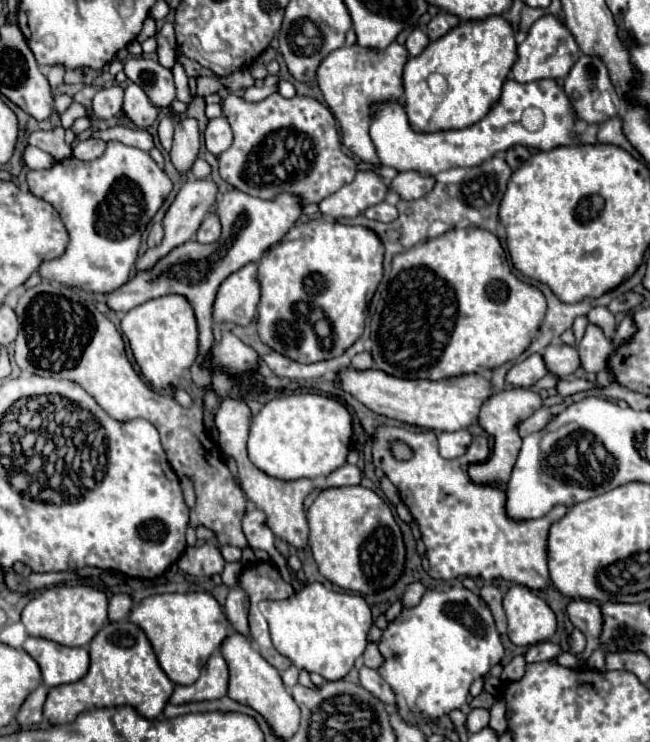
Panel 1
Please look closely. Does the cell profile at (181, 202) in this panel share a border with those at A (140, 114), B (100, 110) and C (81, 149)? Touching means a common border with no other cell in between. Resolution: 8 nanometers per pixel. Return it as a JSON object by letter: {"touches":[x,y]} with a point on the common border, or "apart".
{"A":"apart","B":"apart","C":"apart"}

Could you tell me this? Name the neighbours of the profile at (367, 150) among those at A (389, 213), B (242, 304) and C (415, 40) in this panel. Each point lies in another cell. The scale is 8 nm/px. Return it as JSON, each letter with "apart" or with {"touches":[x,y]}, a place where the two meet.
{"A":"apart","B":"apart","C":{"touches":[406,51]}}

